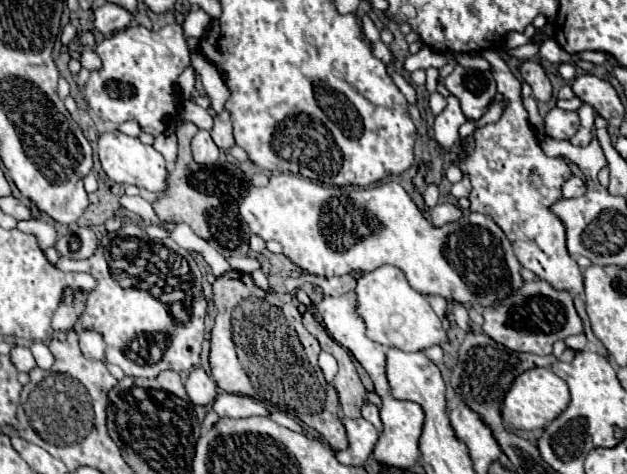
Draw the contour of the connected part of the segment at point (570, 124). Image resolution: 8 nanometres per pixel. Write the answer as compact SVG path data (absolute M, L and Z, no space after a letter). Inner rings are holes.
M550 109L548 115L544 117L544 125L546 125L546 135L552 139L570 139L576 131L578 131L578 115L572 111L564 111L564 109Z

